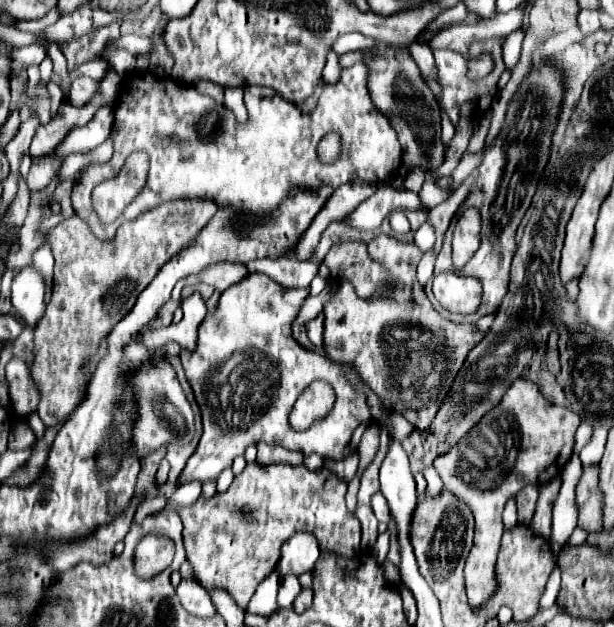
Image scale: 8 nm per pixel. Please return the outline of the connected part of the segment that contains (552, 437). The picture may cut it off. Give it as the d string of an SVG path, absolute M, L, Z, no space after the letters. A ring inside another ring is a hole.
M517 379L513 383L513 387L509 387L507 395L503 395L501 403L493 411L483 415L481 421L473 427L473 431L469 431L469 435L465 435L465 439L461 439L461 443L457 443L457 447L453 447L453 451L447 451L445 455L435 459L433 465L435 465L437 473L441 475L445 489L449 489L459 501L469 505L473 511L473 517L475 517L475 541L473 541L475 545L473 545L467 565L465 565L465 589L467 589L469 605L473 609L479 609L481 605L485 605L497 593L497 587L499 587L495 565L497 565L501 535L504 532L501 515L503 515L505 503L527 483L543 485L561 473L561 469L573 455L575 431L579 425L581 425L581 419L577 413L549 403L541 395L539 387L533 381Z

